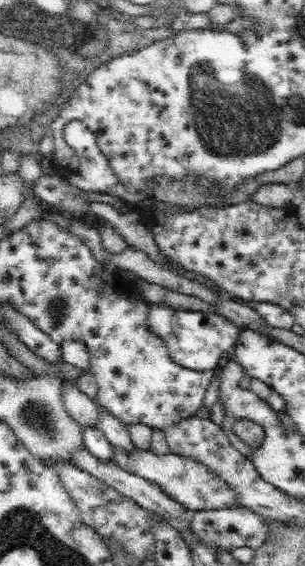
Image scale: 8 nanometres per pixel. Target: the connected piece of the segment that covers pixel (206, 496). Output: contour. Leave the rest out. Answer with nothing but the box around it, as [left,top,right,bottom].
[112,448,240,511]

